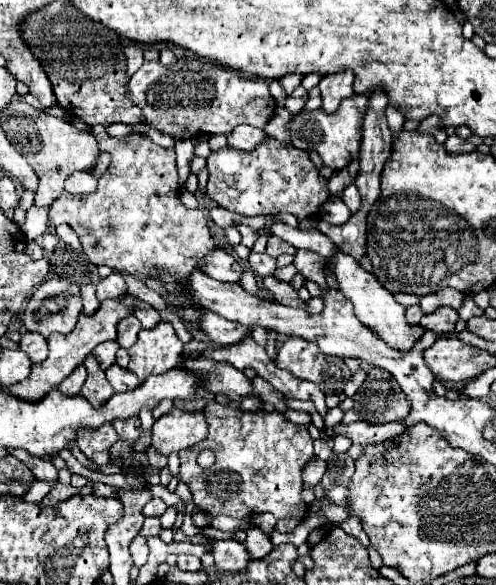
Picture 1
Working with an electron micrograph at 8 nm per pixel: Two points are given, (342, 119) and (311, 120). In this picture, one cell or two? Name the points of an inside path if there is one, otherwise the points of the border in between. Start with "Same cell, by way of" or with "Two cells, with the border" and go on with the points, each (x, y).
Same cell, by way of (319, 116)

